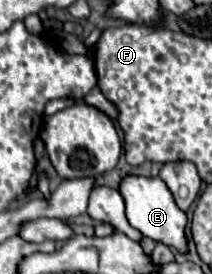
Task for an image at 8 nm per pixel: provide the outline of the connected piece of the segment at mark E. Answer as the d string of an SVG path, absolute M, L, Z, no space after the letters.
M126 176L120 184L120 194L126 202L126 218L130 226L142 232L142 236L162 242L174 248L180 254L188 254L188 240L186 240L186 214L176 206L174 196L170 194L168 186L160 178L142 178L142 176Z

